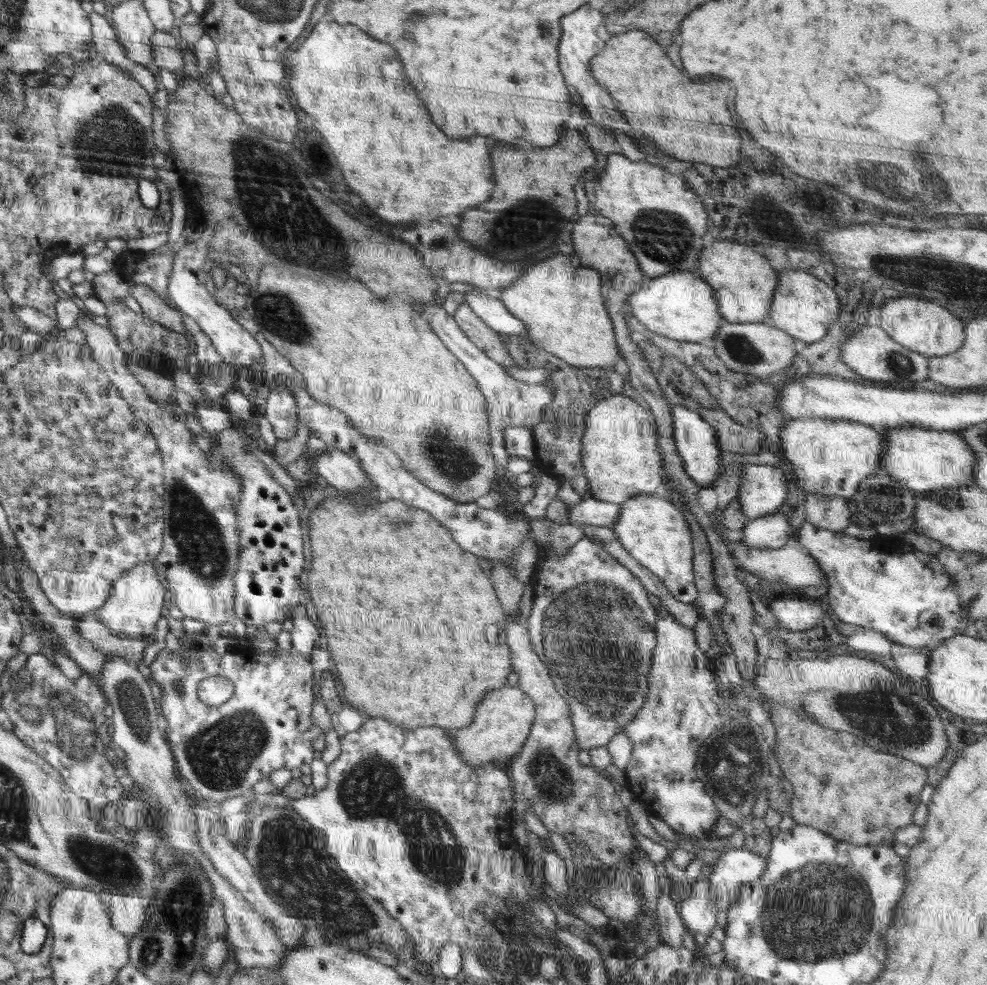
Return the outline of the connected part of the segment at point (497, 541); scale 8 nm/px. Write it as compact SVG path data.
M307 392L296 394L295 399L298 407L297 415L299 422L308 426L313 436L320 437L325 442L328 451L341 450L359 458L361 469L369 476L373 486L377 486L385 498L401 500L407 503L408 506L420 508L428 512L428 514L431 514L434 520L437 520L442 526L445 526L451 531L453 539L462 550L474 554L477 557L480 556L486 560L491 560L492 564L494 564L494 562L499 562L499 560L509 560L515 554L516 547L521 544L525 536L528 536L529 532L532 532L528 520L523 516L517 515L516 517L512 517L512 514L504 514L500 510L477 507L473 500L468 500L466 503L459 503L444 496L442 493L432 490L431 487L426 486L423 482L416 480L412 474L404 472L404 468L400 464L401 460L392 449L382 443L377 443L370 437L364 436L356 426L349 422L349 418L336 407L328 406L326 403L321 403L313 399Z

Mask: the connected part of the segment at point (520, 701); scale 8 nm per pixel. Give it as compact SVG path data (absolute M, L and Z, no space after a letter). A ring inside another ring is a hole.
M506 684L484 694L470 726L449 730L455 742L453 748L466 764L472 766L483 766L486 763L505 765L522 750L535 716L534 704L527 694L520 687Z

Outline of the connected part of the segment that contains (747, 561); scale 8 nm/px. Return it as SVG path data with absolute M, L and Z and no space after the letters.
M792 538L784 546L776 549L762 549L750 548L745 542L731 541L734 546L734 556L737 560L737 565L742 569L750 571L760 576L764 581L780 581L780 589L788 591L803 592L806 587L818 587L822 582L822 571L816 559L810 555L806 550L802 552L802 547L797 541Z

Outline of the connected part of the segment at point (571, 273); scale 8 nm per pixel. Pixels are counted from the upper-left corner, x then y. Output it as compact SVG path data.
M557 254L529 266L519 279L496 292L508 312L519 318L527 330L527 338L535 345L557 356L572 366L578 368L601 367L610 368L618 364L623 356L615 339L613 324L600 296L600 274L590 267L572 267L571 255Z

